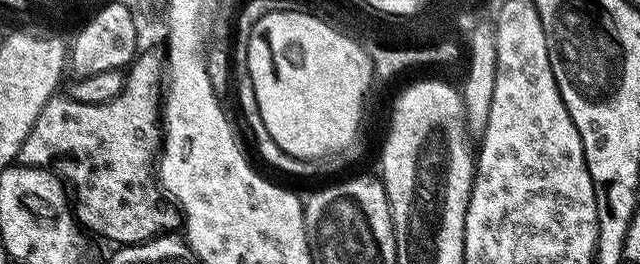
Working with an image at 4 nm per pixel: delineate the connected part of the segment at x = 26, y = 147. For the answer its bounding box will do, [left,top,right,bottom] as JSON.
[20,52,182,246]

